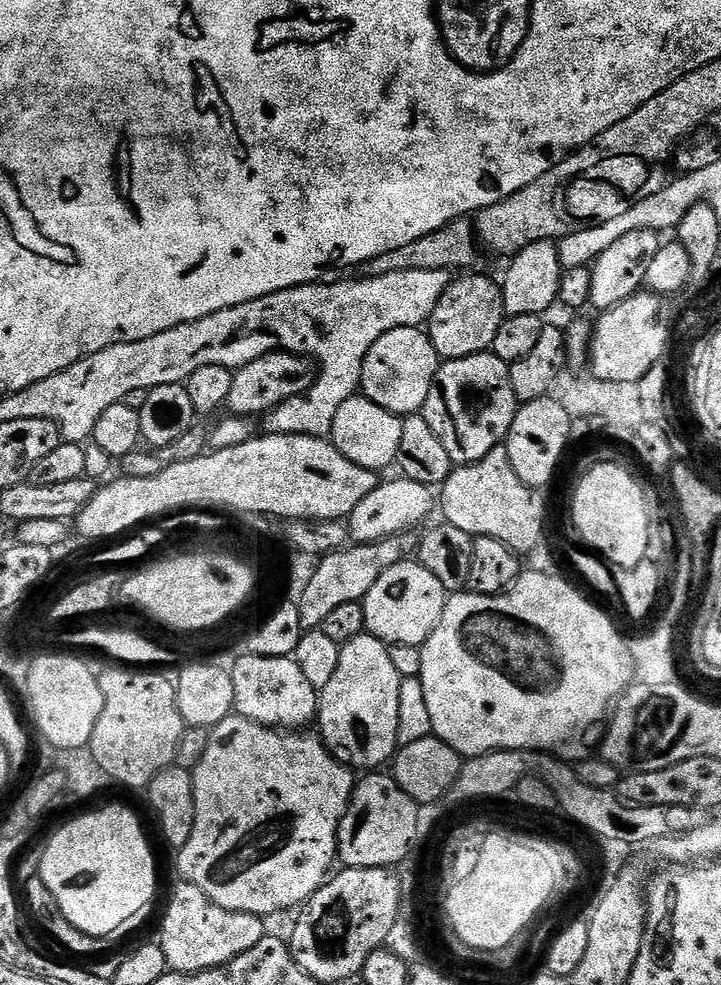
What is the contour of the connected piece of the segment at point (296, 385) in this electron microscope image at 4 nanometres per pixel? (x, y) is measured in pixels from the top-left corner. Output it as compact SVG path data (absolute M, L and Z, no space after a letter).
M277 350L233 371L226 408L233 416L257 418L256 416L262 415L263 417L287 405L284 404L287 400L295 401L303 396L313 383L314 364L311 359L298 356L294 352Z

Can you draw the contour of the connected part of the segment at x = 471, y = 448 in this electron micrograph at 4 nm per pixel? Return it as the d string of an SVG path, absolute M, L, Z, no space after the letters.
M491 351L441 363L422 415L446 446L453 465L478 462L505 443L518 407L514 386L510 386L509 367Z

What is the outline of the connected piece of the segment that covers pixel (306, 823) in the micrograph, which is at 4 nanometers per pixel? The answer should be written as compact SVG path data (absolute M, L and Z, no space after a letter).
M235 714L228 716L223 722L211 729L208 734L206 754L198 761L192 772L192 785L194 786L194 830L190 834L190 842L178 850L180 856L176 860L176 868L180 871L181 881L198 886L206 898L210 898L222 910L234 910L242 914L254 914L261 918L276 916L279 912L288 912L299 909L314 893L329 879L333 871L332 863L338 860L336 843L338 842L338 830L340 820L346 814L348 803L352 800L352 792L357 786L358 780L353 769L349 768L341 760L332 757L328 747L319 735L308 730L277 730L268 728L265 724L254 722L245 716Z

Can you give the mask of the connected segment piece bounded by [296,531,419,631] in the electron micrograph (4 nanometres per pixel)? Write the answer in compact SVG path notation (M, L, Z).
M410 531L396 533L373 544L356 544L325 553L317 561L313 576L298 594L296 603L299 606L304 630L315 631L323 625L331 611L344 606L346 602L363 601L371 586L386 570L415 555L418 544L419 535L415 531Z

